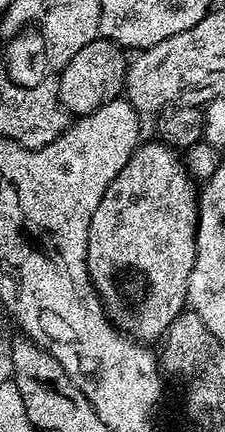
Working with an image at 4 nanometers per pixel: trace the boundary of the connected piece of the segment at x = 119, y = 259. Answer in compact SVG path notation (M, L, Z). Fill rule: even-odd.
M156 139L149 145L141 144L130 155L126 167L118 171L110 187L106 187L102 203L94 207L94 219L90 219L88 232L89 275L96 273L96 277L104 277L104 273L112 273L112 269L124 269L124 265L136 265L136 269L144 269L144 273L148 273L148 285L152 285L152 289L148 289L148 301L144 301L144 317L156 317L152 325L165 325L168 329L188 305L188 284L190 271L194 271L196 220L199 214L198 185L188 172L181 154Z

